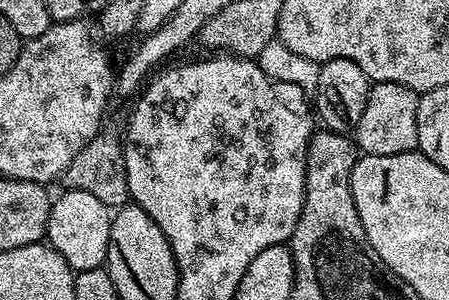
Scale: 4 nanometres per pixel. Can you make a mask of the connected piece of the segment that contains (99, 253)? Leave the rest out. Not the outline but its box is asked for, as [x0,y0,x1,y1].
[47,190,113,272]

